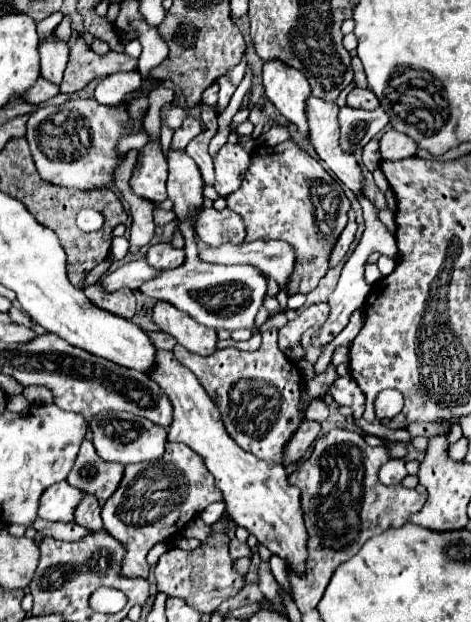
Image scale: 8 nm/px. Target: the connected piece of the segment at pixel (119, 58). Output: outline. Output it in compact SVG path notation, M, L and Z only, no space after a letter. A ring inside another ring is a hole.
M78 39L70 49L70 61L60 83L60 93L80 93L96 77L106 77L118 71L134 71L136 66L137 59L130 55L110 51L100 57L94 51L90 51L90 47L86 47L82 39Z

